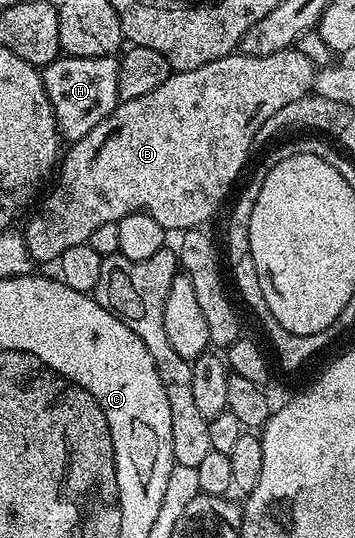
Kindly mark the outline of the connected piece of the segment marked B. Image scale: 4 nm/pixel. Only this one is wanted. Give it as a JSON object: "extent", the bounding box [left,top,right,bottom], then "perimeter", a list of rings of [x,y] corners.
{"extent":[23,46,318,261],"perimeter":[[[294,46],[286,50],[278,50],[278,54],[266,54],[265,56],[233,54],[218,58],[214,62],[206,62],[206,66],[198,66],[198,70],[173,72],[166,78],[166,82],[162,82],[162,86],[158,86],[158,90],[150,90],[150,94],[142,94],[142,98],[117,103],[115,110],[102,122],[98,122],[98,126],[94,126],[94,130],[90,130],[90,134],[86,134],[80,140],[71,141],[69,148],[72,149],[69,152],[67,149],[59,161],[58,171],[54,176],[56,185],[53,186],[52,193],[45,198],[40,213],[30,217],[28,225],[23,225],[24,241],[33,261],[59,261],[60,256],[66,254],[66,250],[70,250],[70,246],[87,244],[90,234],[94,234],[94,230],[98,230],[98,226],[116,224],[122,218],[126,218],[126,214],[135,212],[144,211],[146,214],[150,214],[154,218],[154,222],[158,222],[166,230],[172,230],[172,228],[196,230],[204,226],[204,223],[219,210],[220,203],[227,198],[232,183],[239,178],[240,171],[243,170],[244,163],[248,160],[248,155],[254,151],[254,134],[258,134],[258,130],[262,130],[262,122],[266,122],[266,118],[270,118],[270,114],[278,114],[278,110],[282,110],[282,106],[286,106],[286,102],[294,102],[298,98],[309,95],[313,91],[317,71],[318,68],[310,62],[310,59],[306,58],[305,54],[300,54]]]}

